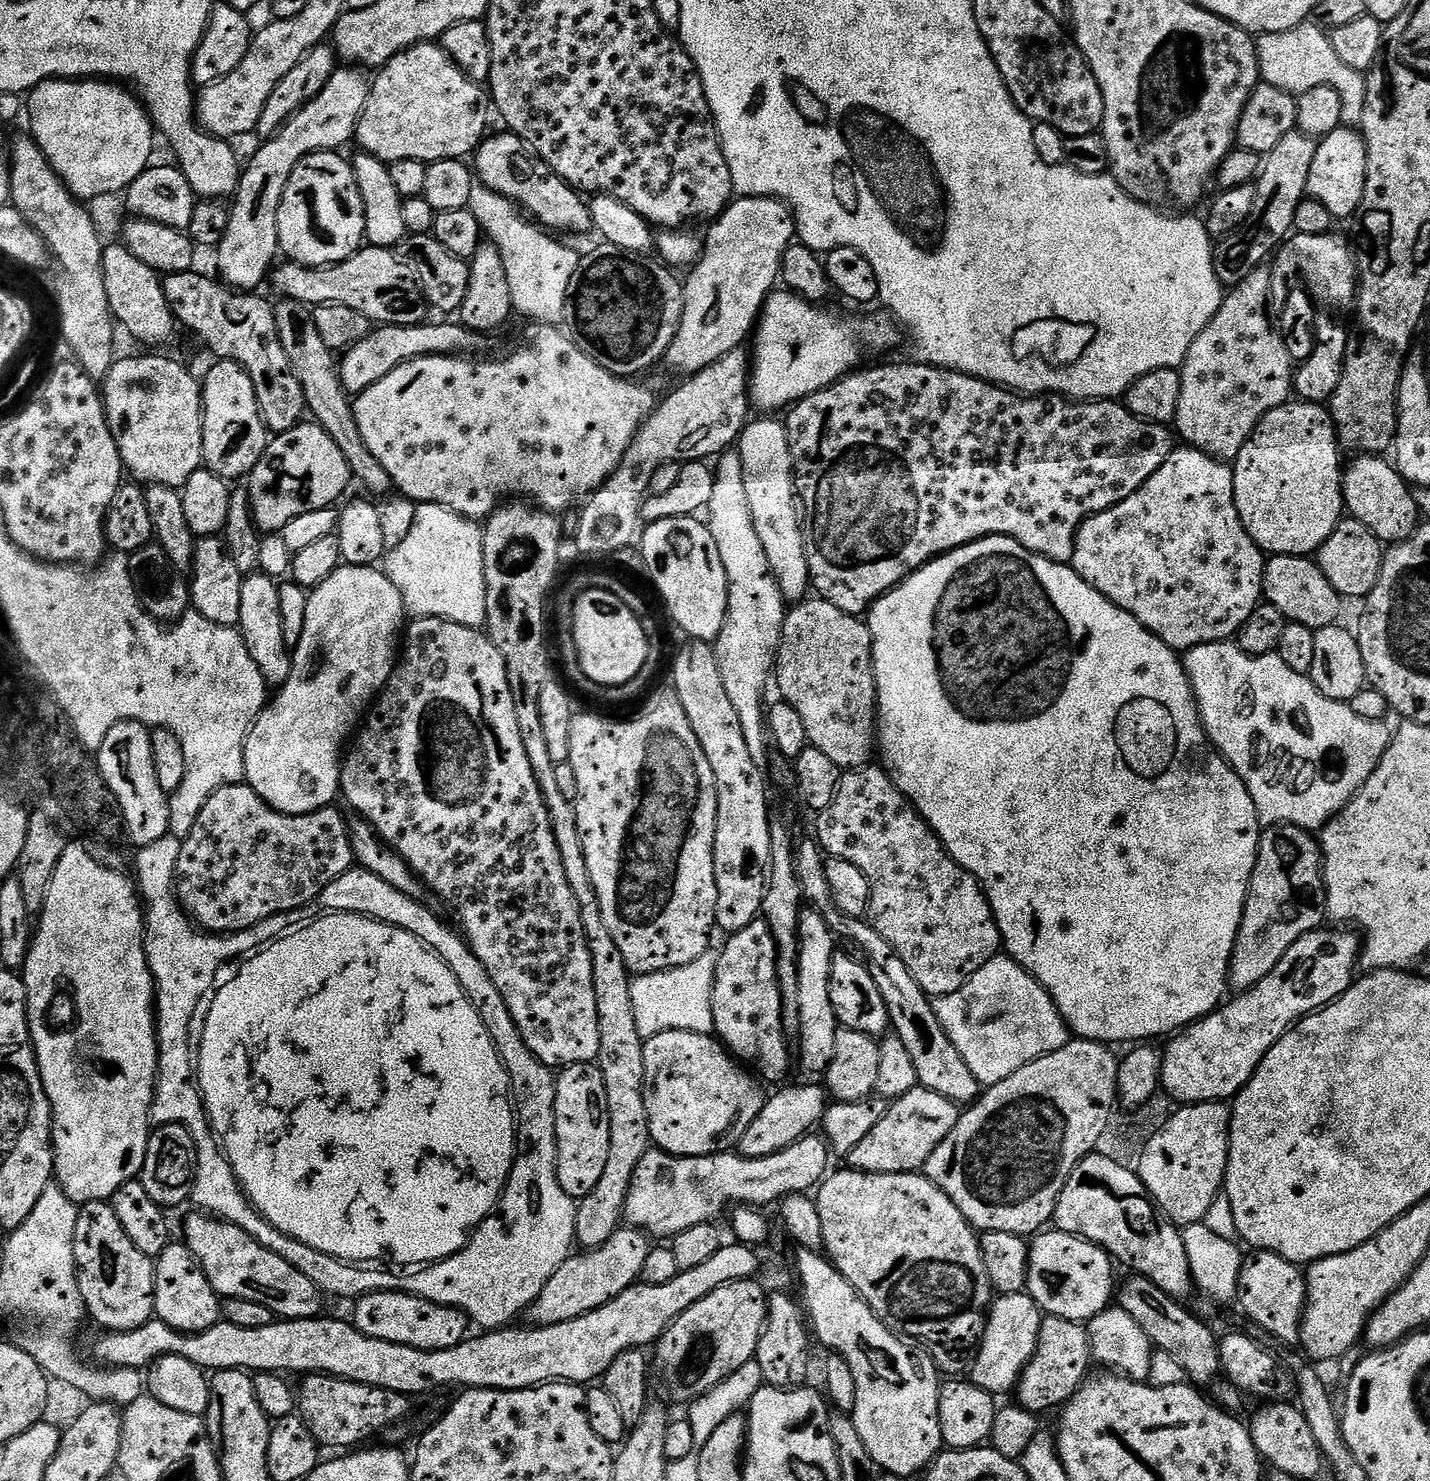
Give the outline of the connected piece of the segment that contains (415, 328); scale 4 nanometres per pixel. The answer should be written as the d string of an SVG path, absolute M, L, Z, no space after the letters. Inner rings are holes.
M459 322L453 324L385 324L376 326L363 336L357 344L353 344L339 357L338 367L340 381L349 394L364 392L374 382L382 382L390 370L402 366L411 360L417 360L423 356L463 356L475 357L484 348L485 337L478 332L471 332Z

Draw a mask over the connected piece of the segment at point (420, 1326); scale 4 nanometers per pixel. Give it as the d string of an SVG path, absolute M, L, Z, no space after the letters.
M365 1292L355 1304L356 1309L353 1310L352 1316L350 1315L350 1320L358 1331L366 1334L366 1338L378 1338L382 1342L394 1342L427 1352L450 1350L458 1346L466 1339L467 1332L464 1331L470 1328L470 1321L463 1312L456 1308L443 1308L440 1304L422 1299L421 1296L411 1296L409 1292Z

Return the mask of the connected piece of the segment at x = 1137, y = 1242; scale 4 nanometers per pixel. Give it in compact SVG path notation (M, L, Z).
M1096 1151L1082 1158L1058 1198L1051 1223L1057 1232L1080 1236L1097 1244L1117 1265L1132 1268L1128 1270L1154 1282L1158 1290L1184 1298L1188 1288L1190 1292L1190 1277L1181 1229L1142 1194L1139 1175L1127 1166Z

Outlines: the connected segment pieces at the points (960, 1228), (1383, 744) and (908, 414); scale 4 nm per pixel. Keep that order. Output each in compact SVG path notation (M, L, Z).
M833 1171L819 1185L818 1191L814 1196L818 1218L822 1218L824 1252L827 1259L831 1260L833 1266L840 1271L842 1278L846 1278L846 1282L850 1282L850 1286L854 1286L854 1290L858 1290L858 1294L867 1302L870 1310L891 1332L899 1334L908 1342L917 1340L920 1344L929 1344L932 1348L941 1348L942 1351L949 1352L952 1356L971 1357L976 1349L979 1348L980 1339L984 1336L984 1328L988 1324L987 1315L994 1299L994 1289L988 1277L984 1255L980 1249L980 1236L974 1231L972 1225L968 1223L968 1219L958 1210L958 1206L954 1206L952 1199L942 1190L938 1190L938 1186L934 1186L934 1182L930 1182L928 1177L920 1172L847 1171Z
M1221 642L1189 648L1182 659L1211 747L1242 778L1265 825L1293 824L1311 833L1323 829L1370 778L1393 738L1384 720L1358 718L1351 703L1326 698L1308 676L1290 670L1275 654L1248 656L1235 643Z
M911 363L884 364L881 368L865 367L863 370L853 371L839 377L836 383L829 384L827 388L811 392L806 399L795 401L794 407L787 413L789 416L786 427L792 455L792 474L798 493L798 504L802 509L804 545L806 562L810 566L811 587L819 599L829 600L834 606L838 606L838 610L857 618L863 617L881 596L896 588L906 577L913 576L931 560L987 536L1008 536L1026 550L1045 556L1047 560L1071 565L1080 525L1089 516L1110 510L1118 502L1130 498L1130 494L1137 492L1148 481L1150 474L1154 474L1154 470L1158 470L1158 466L1166 462L1174 447L1173 433L1165 425L1139 420L1128 407L1116 400L1070 400L1067 396L1051 394L1029 396L961 372L951 372L948 368Z

